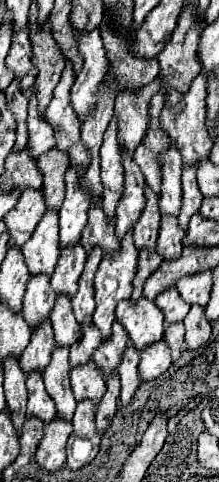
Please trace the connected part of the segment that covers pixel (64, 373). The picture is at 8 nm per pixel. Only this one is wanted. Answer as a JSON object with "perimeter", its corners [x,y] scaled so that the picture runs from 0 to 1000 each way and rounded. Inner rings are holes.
{"perimeter":[[[247,720],[237,745],[201,766],[201,799],[219,820],[247,828],[265,861],[283,869],[329,873],[329,857],[347,849],[347,828],[320,807],[320,749],[311,749],[311,720]]]}

